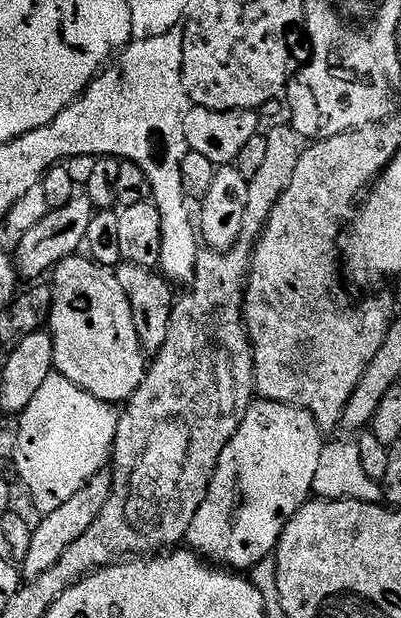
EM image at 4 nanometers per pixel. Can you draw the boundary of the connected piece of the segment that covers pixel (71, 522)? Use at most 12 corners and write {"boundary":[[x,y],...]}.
{"boundary":[[112,476],[90,484],[43,515],[21,565],[27,581],[56,566],[97,520]]}

